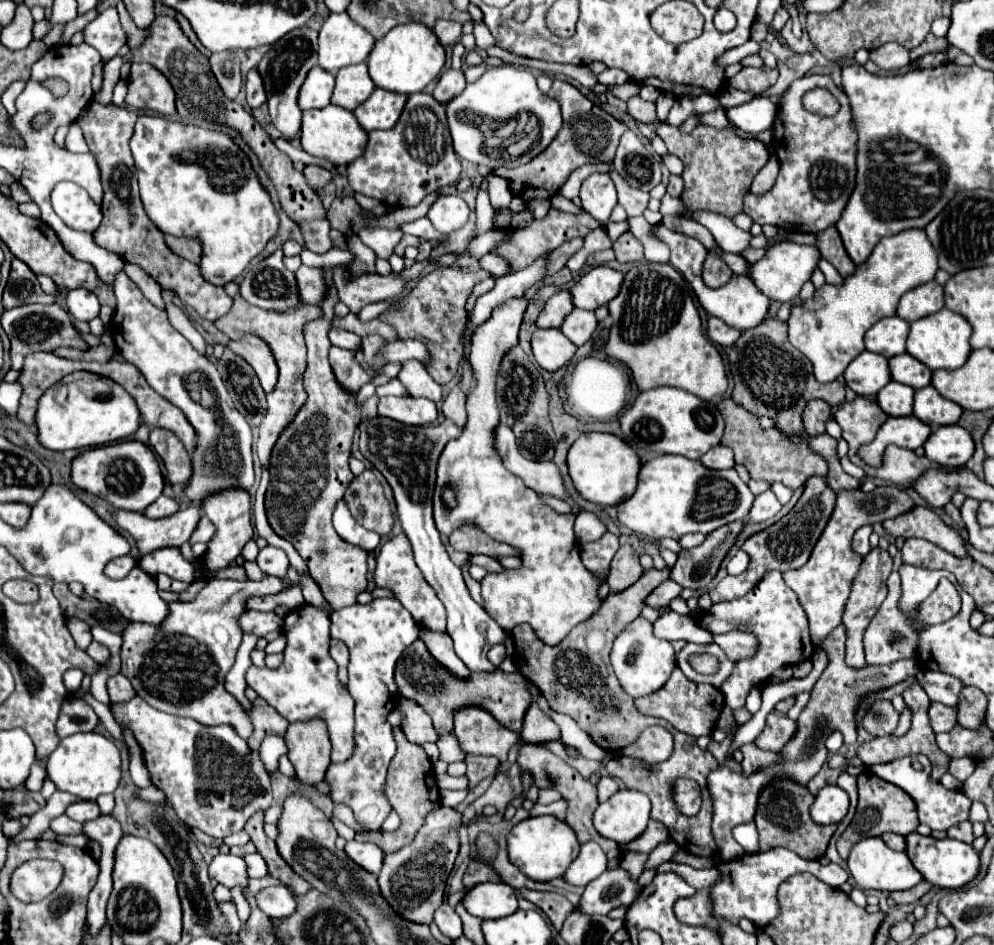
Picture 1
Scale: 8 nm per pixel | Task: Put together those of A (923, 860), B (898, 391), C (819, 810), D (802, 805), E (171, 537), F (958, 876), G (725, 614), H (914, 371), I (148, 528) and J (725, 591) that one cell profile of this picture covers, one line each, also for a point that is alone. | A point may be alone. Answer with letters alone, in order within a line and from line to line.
A F
B
C
D
E I
G
H
J

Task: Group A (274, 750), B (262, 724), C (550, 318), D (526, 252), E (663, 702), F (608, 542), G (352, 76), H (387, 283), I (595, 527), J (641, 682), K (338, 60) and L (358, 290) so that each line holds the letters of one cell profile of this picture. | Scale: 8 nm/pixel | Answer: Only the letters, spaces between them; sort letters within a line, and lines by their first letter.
A
B
C
D
E
F
G
H L
I
J
K

